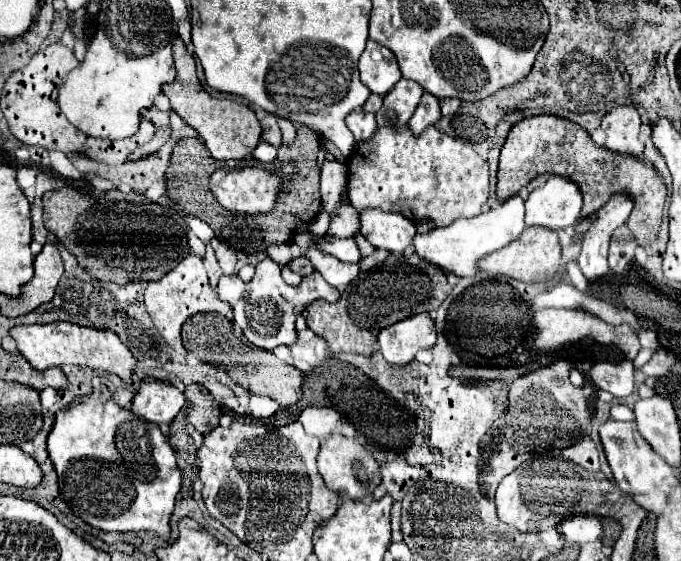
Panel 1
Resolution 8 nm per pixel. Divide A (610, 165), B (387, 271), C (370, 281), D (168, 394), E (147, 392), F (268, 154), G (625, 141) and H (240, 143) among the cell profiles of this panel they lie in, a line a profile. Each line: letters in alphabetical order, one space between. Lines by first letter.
A
B C
D E
F
G
H

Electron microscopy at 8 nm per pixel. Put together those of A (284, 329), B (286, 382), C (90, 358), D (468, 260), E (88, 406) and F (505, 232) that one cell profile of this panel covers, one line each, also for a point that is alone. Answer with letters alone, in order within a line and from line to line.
A
B
C
D F
E

